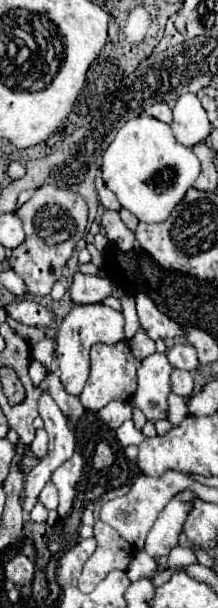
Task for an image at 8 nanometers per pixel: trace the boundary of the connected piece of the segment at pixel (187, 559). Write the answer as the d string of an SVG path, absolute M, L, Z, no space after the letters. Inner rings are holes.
M176 546L170 556L168 556L168 564L172 568L186 568L188 564L194 564L196 562L196 556L192 552L192 548L182 548L182 546Z

